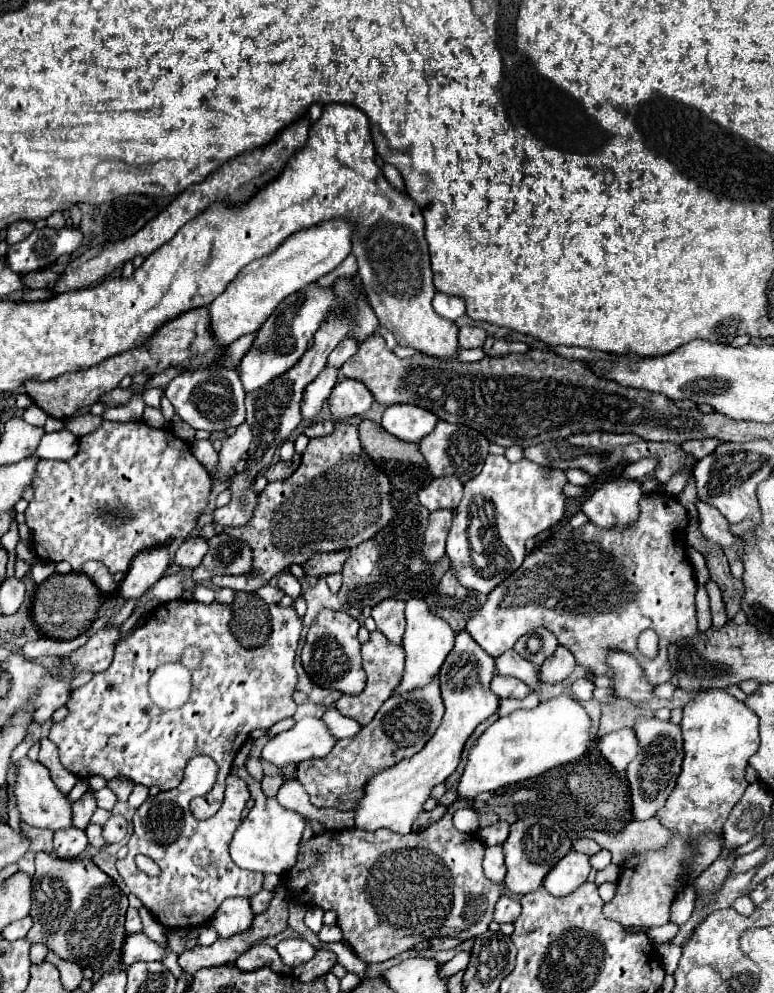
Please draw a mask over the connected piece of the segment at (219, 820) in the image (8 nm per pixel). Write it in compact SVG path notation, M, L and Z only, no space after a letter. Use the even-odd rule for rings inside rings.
M229 774L227 776L225 802L223 802L221 810L207 820L193 818L193 814L189 810L189 802L187 802L185 782L183 782L181 790L175 788L175 790L169 790L169 792L159 792L157 796L149 796L139 806L139 810L133 816L133 836L127 842L129 854L123 860L117 860L117 870L119 870L121 878L125 880L129 892L135 894L145 904L145 908L155 914L155 918L163 926L167 926L167 928L199 926L199 924L211 920L211 916L215 914L215 910L219 908L219 904L223 900L233 898L233 896L247 896L249 898L263 888L263 874L261 872L249 872L249 870L237 868L237 864L233 864L233 860L229 856L229 842L235 834L235 828L241 824L241 812L243 812L249 798L251 798L251 794L249 794L247 782L243 778L235 776L235 774ZM137 854L145 854L145 856L153 858L161 866L161 876L149 878L147 874L143 874L135 866Z

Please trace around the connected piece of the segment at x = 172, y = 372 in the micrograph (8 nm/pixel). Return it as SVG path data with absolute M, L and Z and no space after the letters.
M167 368L165 372L161 372L161 374L153 376L153 378L149 378L147 388L149 388L149 386L161 386L161 388L165 388L165 386L169 384L169 380L171 380L173 376L181 374L181 372L185 372L185 370L183 370L183 368Z

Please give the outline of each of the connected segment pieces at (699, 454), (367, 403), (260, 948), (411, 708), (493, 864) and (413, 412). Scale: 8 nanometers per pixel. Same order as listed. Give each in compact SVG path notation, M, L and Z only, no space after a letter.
M709 438L709 440L689 440L685 442L681 448L685 450L685 454L693 456L695 460L701 460L709 454L713 454L713 450L719 446L719 442L715 438Z
M345 378L343 382L335 384L331 396L329 396L329 408L331 414L339 420L365 414L373 404L371 392L357 380Z
M255 944L251 946L247 952L243 952L235 966L239 970L255 970L255 968L263 968L263 966L269 966L271 970L275 972L283 972L287 974L291 968L285 968L285 964L281 964L281 958L277 956L277 950L271 948L271 946L265 946L265 944Z
M433 680L431 684L409 694L391 696L383 702L375 718L367 726L363 726L357 736L339 740L325 758L301 762L297 778L307 790L313 806L351 810L357 806L357 796L361 796L365 780L369 780L369 776L375 776L377 772L383 772L391 764L415 756L431 740L437 726L441 724L441 718L443 700L439 692L439 680Z
M491 846L491 848L485 850L483 868L485 868L485 876L491 882L503 884L503 880L505 880L505 860L503 860L501 846Z
M413 404L387 406L381 418L381 426L405 442L419 442L437 424L437 416L425 408Z

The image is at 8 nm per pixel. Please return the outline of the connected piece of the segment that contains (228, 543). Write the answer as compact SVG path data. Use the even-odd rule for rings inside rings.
M217 534L209 540L209 552L193 570L195 582L211 580L217 574L245 574L251 570L253 552L243 540Z

